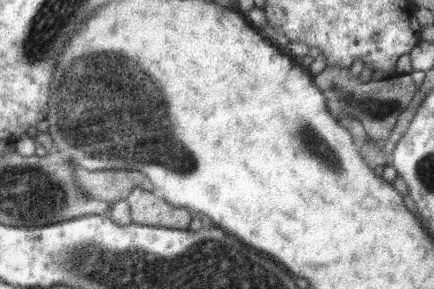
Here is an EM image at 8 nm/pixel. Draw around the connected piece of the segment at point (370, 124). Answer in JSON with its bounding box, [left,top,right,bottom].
[313,66,417,141]

